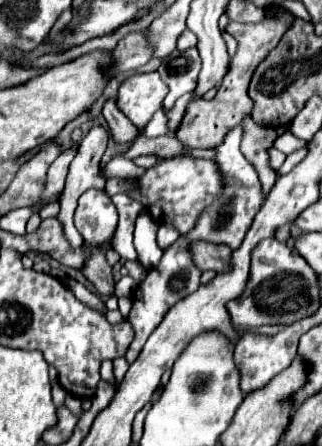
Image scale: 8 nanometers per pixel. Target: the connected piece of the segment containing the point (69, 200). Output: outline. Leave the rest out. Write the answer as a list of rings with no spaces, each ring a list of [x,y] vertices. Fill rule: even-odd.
[[[93,125],[91,131],[83,137],[83,141],[79,143],[79,149],[77,149],[77,157],[73,159],[71,167],[69,167],[69,175],[67,175],[67,183],[65,183],[65,189],[63,189],[63,195],[61,195],[61,211],[57,215],[57,219],[61,221],[63,225],[63,231],[65,231],[65,237],[69,239],[71,247],[79,247],[83,243],[81,239],[81,233],[77,231],[77,227],[73,225],[73,211],[77,207],[77,199],[81,197],[81,193],[85,193],[87,189],[95,187],[95,189],[103,189],[105,187],[105,179],[99,177],[99,163],[101,163],[101,157],[107,149],[107,141],[109,141],[109,131],[103,129],[101,125]]]

